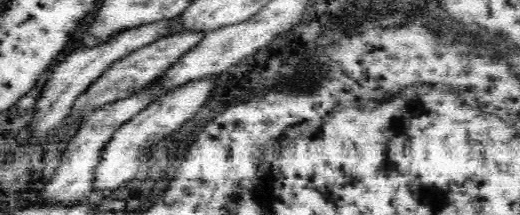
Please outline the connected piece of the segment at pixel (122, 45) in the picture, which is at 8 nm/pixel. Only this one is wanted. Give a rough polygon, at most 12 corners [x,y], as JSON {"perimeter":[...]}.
{"perimeter":[[179,17],[129,28],[69,54],[48,76],[29,125],[45,142],[118,58],[167,36]]}

